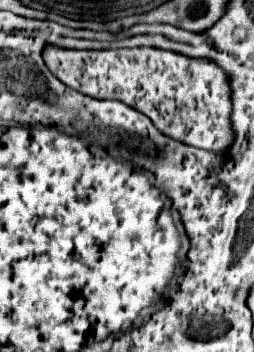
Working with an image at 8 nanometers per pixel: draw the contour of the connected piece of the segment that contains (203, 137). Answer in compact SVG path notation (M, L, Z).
M46 46L42 52L42 58L46 66L50 68L50 72L66 86L94 98L120 100L140 110L142 114L146 114L162 134L174 140L180 140L194 148L212 150L212 152L224 152L234 142L234 128L232 128L232 118L230 118L232 116L232 88L228 84L228 74L216 62L188 58L184 54L176 54L176 52L160 50L160 48L148 48L148 46L118 48L118 50L72 50L72 48Z

